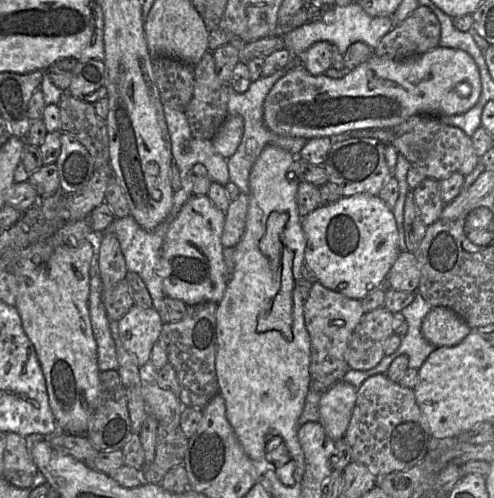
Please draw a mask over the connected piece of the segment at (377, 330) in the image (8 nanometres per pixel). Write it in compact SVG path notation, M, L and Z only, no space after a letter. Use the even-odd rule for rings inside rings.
M384 306L364 314L346 350L346 363L352 370L374 368L385 356L384 344L394 334L393 313Z

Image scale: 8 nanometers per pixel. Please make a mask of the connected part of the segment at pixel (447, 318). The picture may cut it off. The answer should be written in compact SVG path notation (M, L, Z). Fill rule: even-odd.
M437 306L432 307L424 317L421 332L427 341L438 348L457 345L471 330L453 310Z

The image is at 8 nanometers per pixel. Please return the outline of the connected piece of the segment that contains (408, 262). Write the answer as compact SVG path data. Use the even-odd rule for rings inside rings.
M400 252L389 270L386 282L389 289L405 292L417 292L420 282L420 264L414 253Z

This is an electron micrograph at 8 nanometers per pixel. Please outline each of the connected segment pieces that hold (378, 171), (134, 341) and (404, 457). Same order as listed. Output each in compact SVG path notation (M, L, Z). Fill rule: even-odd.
M371 137L349 138L333 142L323 166L327 173L328 183L337 186L342 197L358 193L378 195L392 177L392 170L385 161L384 144Z
M137 304L118 320L122 344L138 366L143 367L149 362L163 324L162 317L154 307L141 307Z
M386 374L371 376L360 385L344 436L351 447L352 461L364 465L377 478L382 478L419 463L428 451L430 437L427 421L416 403L413 389L400 386Z

